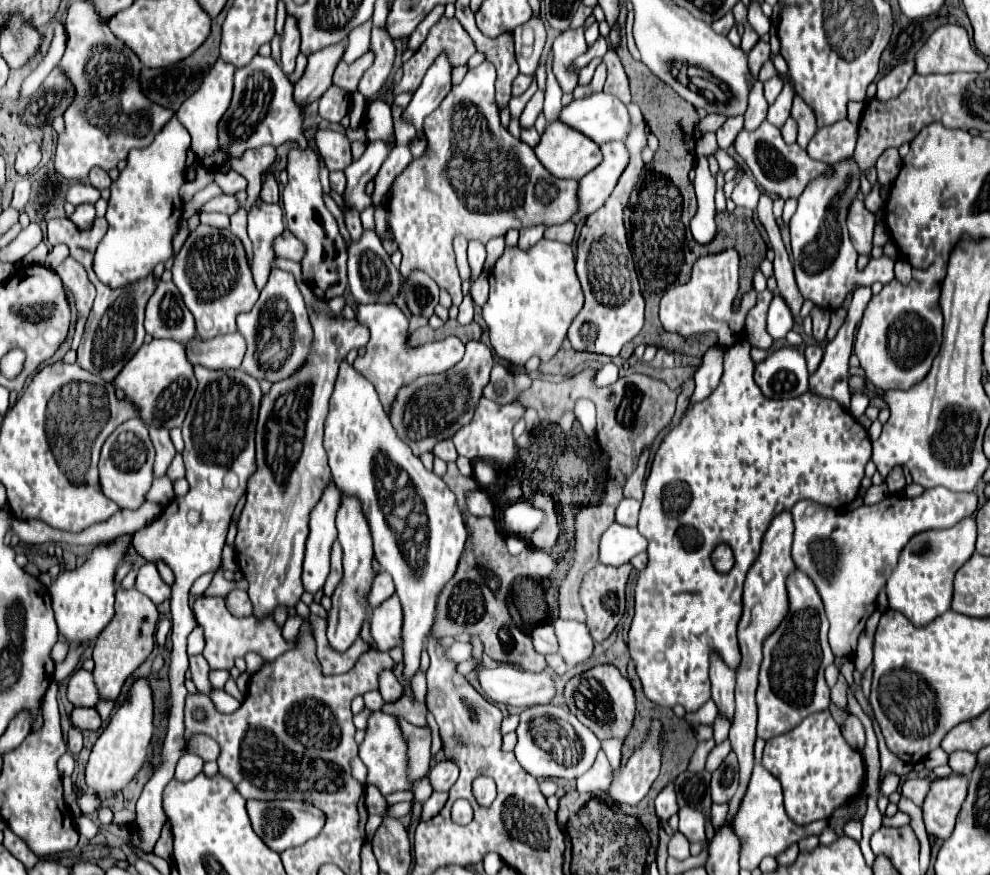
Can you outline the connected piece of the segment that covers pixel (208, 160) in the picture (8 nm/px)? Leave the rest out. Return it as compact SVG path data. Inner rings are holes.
M217 60L213 64L213 68L207 72L207 76L203 78L201 88L183 102L183 106L177 110L177 118L179 122L189 130L191 134L191 150L195 152L195 156L199 158L199 162L211 170L219 170L223 166L223 162L227 160L227 156L219 150L219 134L217 134L217 126L219 120L223 118L227 106L231 104L231 90L233 90L233 74L235 68L223 60Z

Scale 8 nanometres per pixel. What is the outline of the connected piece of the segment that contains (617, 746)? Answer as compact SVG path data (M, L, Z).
M609 738L609 740L603 740L603 742L601 742L601 748L603 748L603 752L607 754L611 766L617 768L617 766L621 764L621 742Z

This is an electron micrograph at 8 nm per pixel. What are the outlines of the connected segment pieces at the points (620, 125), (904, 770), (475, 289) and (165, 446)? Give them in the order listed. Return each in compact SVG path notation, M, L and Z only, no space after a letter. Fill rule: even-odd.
M599 92L583 100L573 100L561 110L561 122L587 134L597 144L625 140L631 130L629 110L619 98Z
M875 718L872 719L872 724L878 739L878 749L880 753L880 781L882 781L885 775L890 772L895 773L899 776L904 776L908 774L911 771L911 765L903 762L887 748L885 739Z
M483 268L483 274L471 284L471 294L473 294L473 300L477 306L483 306L487 302L487 294L489 294L487 276L489 276L489 272Z
M151 426L149 428L151 432L151 440L153 440L153 446L157 450L157 458L155 458L155 476L163 476L175 456L175 446L171 442L171 436L169 436L169 430L163 430L163 428L155 428Z

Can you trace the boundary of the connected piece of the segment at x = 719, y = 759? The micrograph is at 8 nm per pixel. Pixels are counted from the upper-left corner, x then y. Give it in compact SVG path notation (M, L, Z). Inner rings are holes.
M729 740L727 742L723 742L723 744L717 744L713 750L711 750L711 754L709 754L709 758L707 758L707 770L709 772L715 772L723 762L725 762L725 758L729 756L729 752L731 752L731 746L729 746Z

